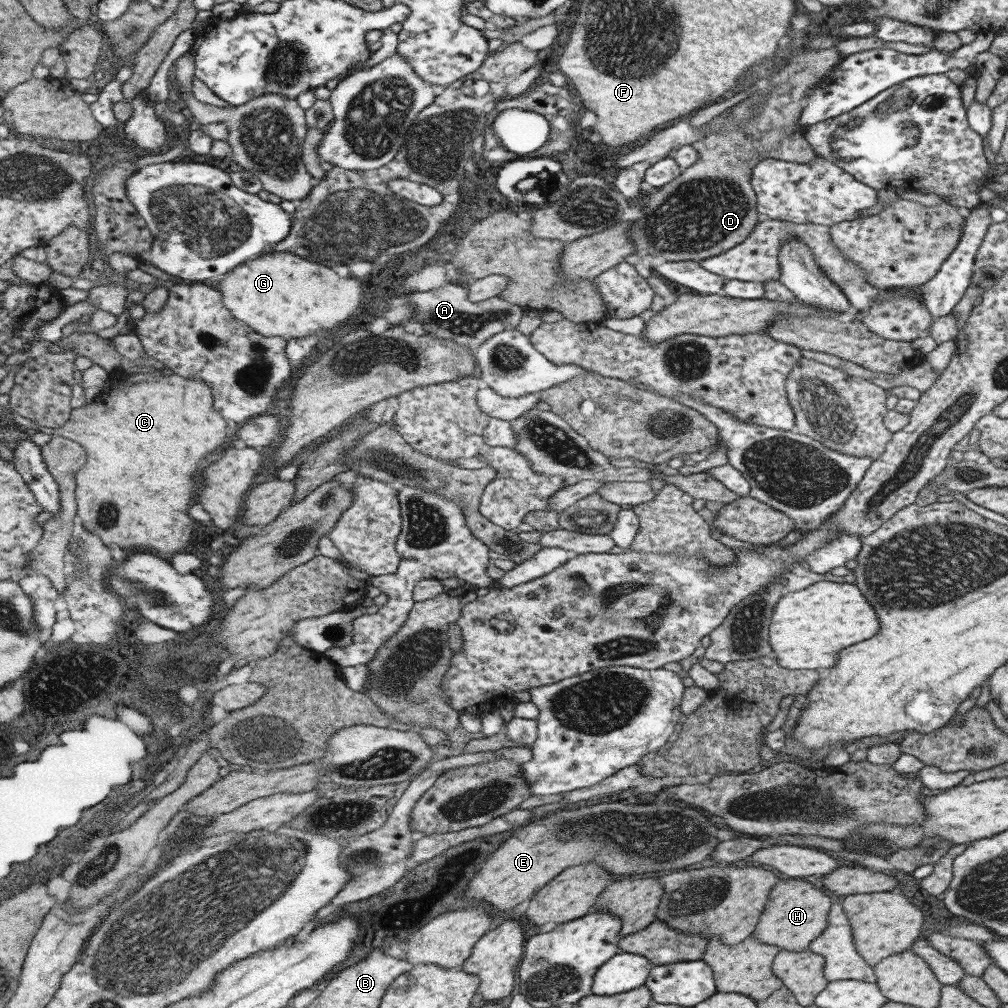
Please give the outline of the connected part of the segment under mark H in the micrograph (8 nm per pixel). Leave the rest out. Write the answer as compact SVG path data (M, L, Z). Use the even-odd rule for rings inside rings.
M783 877L769 889L751 935L761 944L778 946L789 952L805 951L808 944L822 933L827 924L827 911L832 904L831 898L809 883L809 880Z

